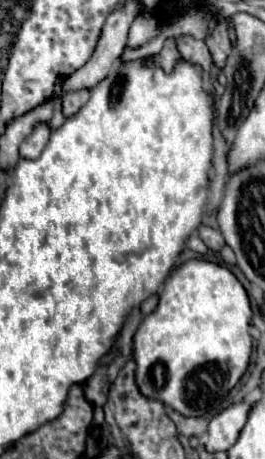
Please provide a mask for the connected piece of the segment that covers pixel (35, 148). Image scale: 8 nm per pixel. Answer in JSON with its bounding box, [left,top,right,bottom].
[19,124,51,160]

